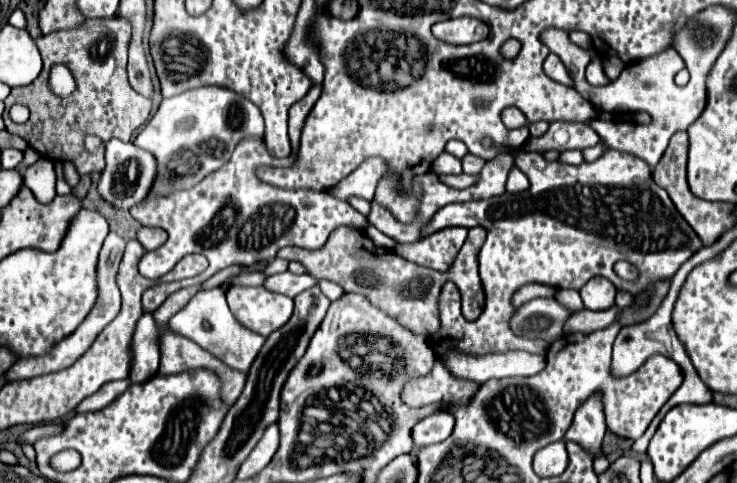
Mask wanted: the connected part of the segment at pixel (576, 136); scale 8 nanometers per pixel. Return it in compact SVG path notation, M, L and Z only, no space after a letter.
M556 121L550 125L550 129L542 137L530 137L524 149L528 151L556 151L583 150L600 143L600 137L588 123L564 123Z

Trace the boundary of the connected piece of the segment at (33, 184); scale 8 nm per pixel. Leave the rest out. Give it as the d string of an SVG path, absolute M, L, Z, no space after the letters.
M40 157L34 165L30 165L24 175L22 175L22 183L34 193L34 197L40 203L48 203L54 199L56 195L56 173L54 173L54 163L50 159Z

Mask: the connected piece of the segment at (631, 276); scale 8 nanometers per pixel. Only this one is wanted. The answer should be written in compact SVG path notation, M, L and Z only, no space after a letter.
M618 261L614 266L616 274L624 280L633 281L638 276L637 269L627 261Z

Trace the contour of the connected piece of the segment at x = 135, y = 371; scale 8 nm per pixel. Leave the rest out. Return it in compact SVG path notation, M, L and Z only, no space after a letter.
M144 313L140 317L134 333L132 353L134 353L134 359L132 359L130 379L132 383L146 381L156 373L158 361L160 361L160 331L156 327L152 313Z

